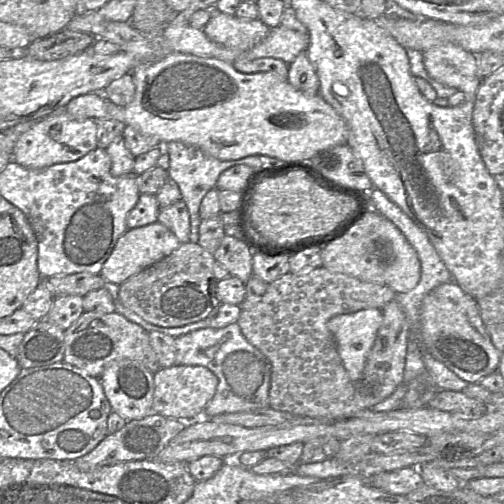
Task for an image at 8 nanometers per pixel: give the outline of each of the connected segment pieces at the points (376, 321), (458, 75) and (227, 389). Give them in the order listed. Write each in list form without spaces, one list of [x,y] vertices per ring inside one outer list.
[[[370,308],[334,316],[327,323],[339,356],[353,383],[362,376],[382,320],[382,310]]]
[[[443,43],[422,52],[424,67],[431,78],[437,82],[456,88],[465,93],[467,102],[474,100],[483,79],[479,75],[478,56],[453,43]]]
[[[237,323],[223,328],[206,327],[175,338],[177,365],[203,366],[218,379],[213,398],[208,402],[202,416],[210,419],[219,414],[250,411],[269,406],[272,367],[269,360],[255,348],[242,334]]]

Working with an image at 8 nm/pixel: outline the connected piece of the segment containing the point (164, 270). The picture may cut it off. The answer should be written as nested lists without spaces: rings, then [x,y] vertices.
[[[181,243],[179,248],[153,265],[145,268],[119,285],[119,301],[146,322],[166,328],[181,327],[206,319],[220,304],[217,282],[213,273],[213,254],[198,243]]]

